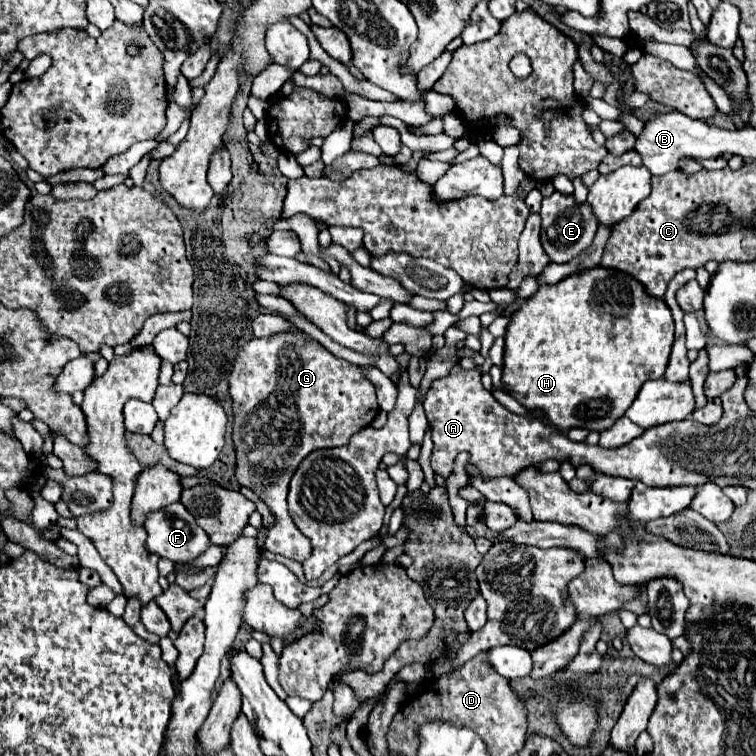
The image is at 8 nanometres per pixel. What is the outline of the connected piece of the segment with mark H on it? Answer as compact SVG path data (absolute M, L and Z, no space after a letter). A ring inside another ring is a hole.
M595 267L585 275L571 275L553 287L539 287L513 315L505 333L503 385L525 409L543 411L545 419L561 431L583 427L609 429L635 401L641 385L665 375L673 345L673 317L665 301L641 291L641 285L621 271Z

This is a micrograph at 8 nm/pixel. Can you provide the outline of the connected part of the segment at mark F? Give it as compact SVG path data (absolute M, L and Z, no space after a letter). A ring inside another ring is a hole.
M179 501L171 503L159 511L149 513L145 519L145 529L147 529L147 549L173 563L187 565L209 547L209 539L207 539L205 531L201 531L201 527L195 523L193 515Z

